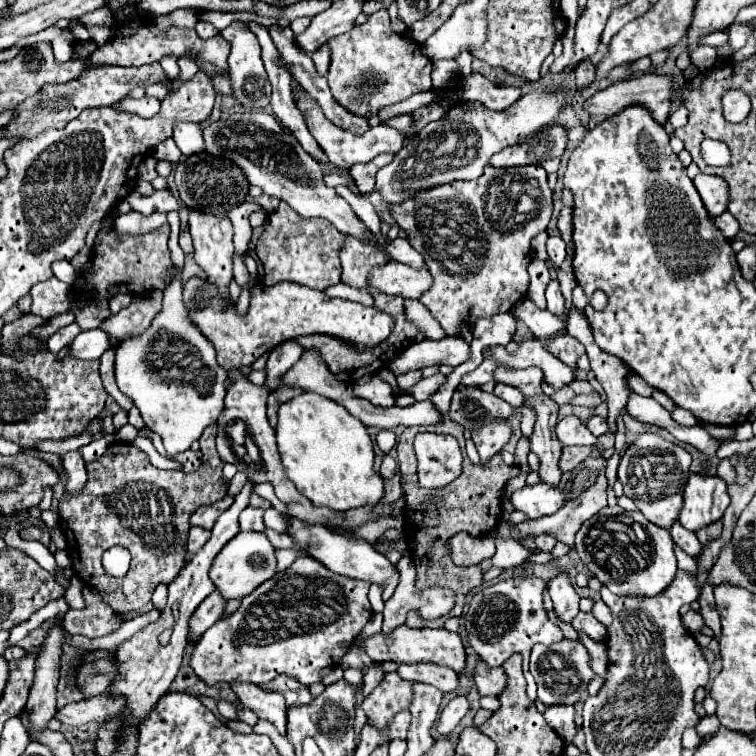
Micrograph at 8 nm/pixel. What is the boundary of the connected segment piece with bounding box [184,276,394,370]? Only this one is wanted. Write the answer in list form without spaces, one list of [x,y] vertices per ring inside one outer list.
[[[192,276],[184,282],[184,306],[190,320],[214,344],[218,364],[226,370],[250,366],[262,352],[272,350],[284,340],[304,334],[324,332],[340,338],[344,336],[358,348],[366,348],[386,340],[394,328],[394,320],[376,308],[368,308],[342,298],[330,298],[324,292],[316,292],[314,288],[304,288],[302,284],[292,282],[280,282],[272,288],[256,284],[250,292],[248,312],[238,314],[236,304],[216,292],[216,284],[212,284],[208,278]]]

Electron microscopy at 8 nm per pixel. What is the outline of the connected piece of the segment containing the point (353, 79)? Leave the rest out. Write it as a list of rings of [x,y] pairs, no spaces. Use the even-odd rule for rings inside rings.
[[[386,8],[370,14],[364,24],[354,26],[348,34],[334,36],[328,46],[332,50],[332,62],[326,78],[332,96],[352,114],[368,118],[386,104],[396,104],[414,92],[432,88],[432,62],[422,54],[416,42],[408,42],[390,30]]]

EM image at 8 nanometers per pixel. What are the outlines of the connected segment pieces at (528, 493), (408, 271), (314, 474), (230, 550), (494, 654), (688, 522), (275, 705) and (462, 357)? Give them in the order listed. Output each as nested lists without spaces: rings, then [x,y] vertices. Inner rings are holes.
[[[538,482],[516,490],[510,496],[510,502],[528,518],[540,518],[546,514],[554,514],[566,502],[566,494],[554,486]]]
[[[388,262],[384,268],[372,272],[370,282],[380,292],[402,298],[418,298],[432,286],[432,274],[428,272],[428,266],[412,268],[402,262]]]
[[[304,392],[280,404],[276,444],[286,476],[314,506],[350,510],[368,502],[374,506],[384,496],[382,478],[372,468],[374,442],[366,426],[334,400]]]
[[[238,532],[214,558],[210,576],[220,594],[226,600],[244,598],[252,590],[256,590],[264,580],[272,578],[276,572],[276,556],[274,548],[270,548],[270,540],[262,532]]]
[[[534,576],[506,578],[506,580],[498,580],[494,584],[482,586],[478,592],[474,592],[474,596],[468,604],[468,612],[464,616],[466,640],[488,666],[504,664],[504,660],[514,652],[520,652],[524,656],[524,676],[528,682],[526,694],[532,696],[532,700],[536,700],[536,682],[528,670],[532,646],[538,642],[550,646],[564,638],[560,628],[550,622],[550,618],[544,610],[544,604],[542,604],[544,586],[546,586],[546,582],[542,578],[534,578]]]
[[[690,474],[684,488],[684,506],[680,510],[680,522],[684,528],[696,532],[698,528],[722,518],[730,504],[728,486],[718,476]]]
[[[232,682],[232,688],[238,694],[238,700],[246,708],[254,710],[258,718],[270,720],[282,736],[286,734],[286,724],[288,724],[286,712],[288,712],[288,708],[284,704],[282,694],[268,694],[250,682]]]
[[[446,336],[444,340],[422,340],[410,344],[390,360],[390,370],[402,374],[434,364],[458,366],[466,360],[470,360],[470,344],[460,336]]]

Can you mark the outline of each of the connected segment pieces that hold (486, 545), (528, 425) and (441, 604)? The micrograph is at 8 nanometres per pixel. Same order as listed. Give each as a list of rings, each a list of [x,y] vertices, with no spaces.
[[[458,532],[452,536],[446,544],[452,562],[456,566],[472,566],[482,561],[482,558],[490,558],[494,554],[494,542],[490,538],[480,538],[476,540],[474,536],[468,536],[466,532]]]
[[[528,404],[520,406],[520,420],[522,420],[522,434],[530,436],[532,428],[534,428],[534,420],[536,420],[536,412],[532,412],[528,408]]]
[[[400,558],[400,584],[394,590],[392,598],[386,600],[382,632],[392,632],[396,626],[402,626],[410,610],[419,612],[423,619],[436,619],[446,616],[454,606],[454,592],[448,588],[416,590],[416,566],[410,558]]]

